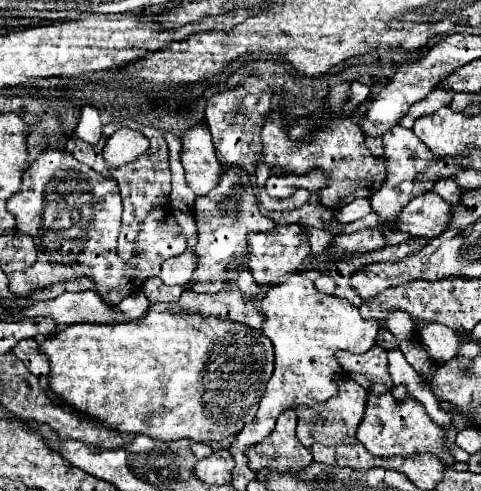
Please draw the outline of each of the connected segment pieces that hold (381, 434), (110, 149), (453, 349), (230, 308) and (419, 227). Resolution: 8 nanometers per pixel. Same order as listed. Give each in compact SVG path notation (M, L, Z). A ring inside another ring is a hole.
M391 393L385 395L369 395L367 399L367 411L359 425L359 441L365 445L365 449L371 455L377 457L391 457L391 455L419 455L419 453L433 453L437 459L451 467L455 463L453 453L447 445L447 431L437 425L427 413L425 407L415 401L413 397L405 401L397 401Z
M119 129L113 137L109 137L103 149L103 157L109 167L127 165L135 161L141 153L145 153L147 147L149 147L149 141L141 133L131 129Z
M427 325L421 329L421 343L427 349L427 353L437 361L437 363L445 363L453 357L457 357L457 349L459 349L459 337L443 325Z
M185 289L179 298L179 305L203 317L215 315L219 319L231 319L231 321L245 323L253 329L261 329L261 323L263 323L263 315L259 313L259 309L253 303L245 301L239 289L212 294L196 293Z
M421 195L419 199L413 199L407 207L403 207L403 215L399 215L399 231L409 233L411 237L427 237L433 239L447 231L451 221L451 205L445 203L439 195Z

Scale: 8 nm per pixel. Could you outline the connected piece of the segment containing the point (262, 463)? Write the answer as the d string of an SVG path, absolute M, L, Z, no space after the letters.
M287 409L279 415L273 433L259 445L251 447L249 467L253 473L275 471L275 473L299 473L313 463L311 451L303 447L295 435L297 415Z

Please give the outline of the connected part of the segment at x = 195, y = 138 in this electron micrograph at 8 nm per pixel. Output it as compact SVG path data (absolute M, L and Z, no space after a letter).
M195 123L185 131L181 163L185 167L185 181L195 195L207 195L217 187L223 165L217 159L211 133L205 123Z

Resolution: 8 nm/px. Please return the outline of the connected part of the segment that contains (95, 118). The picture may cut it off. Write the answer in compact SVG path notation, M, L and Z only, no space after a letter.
M85 105L81 107L81 117L79 117L79 123L77 123L77 137L81 141L87 141L91 145L97 143L97 137L101 137L101 117L99 117L99 109L91 107L91 105Z

